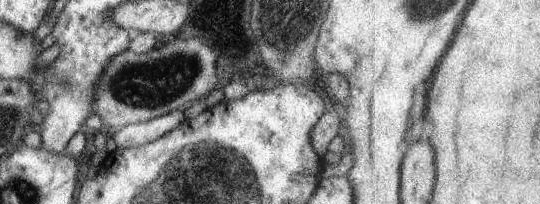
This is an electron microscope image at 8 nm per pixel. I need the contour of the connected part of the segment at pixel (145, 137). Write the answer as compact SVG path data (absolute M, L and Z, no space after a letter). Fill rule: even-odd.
M175 109L169 114L152 118L148 121L131 123L111 132L117 148L126 149L143 146L171 132L185 120L182 109Z

